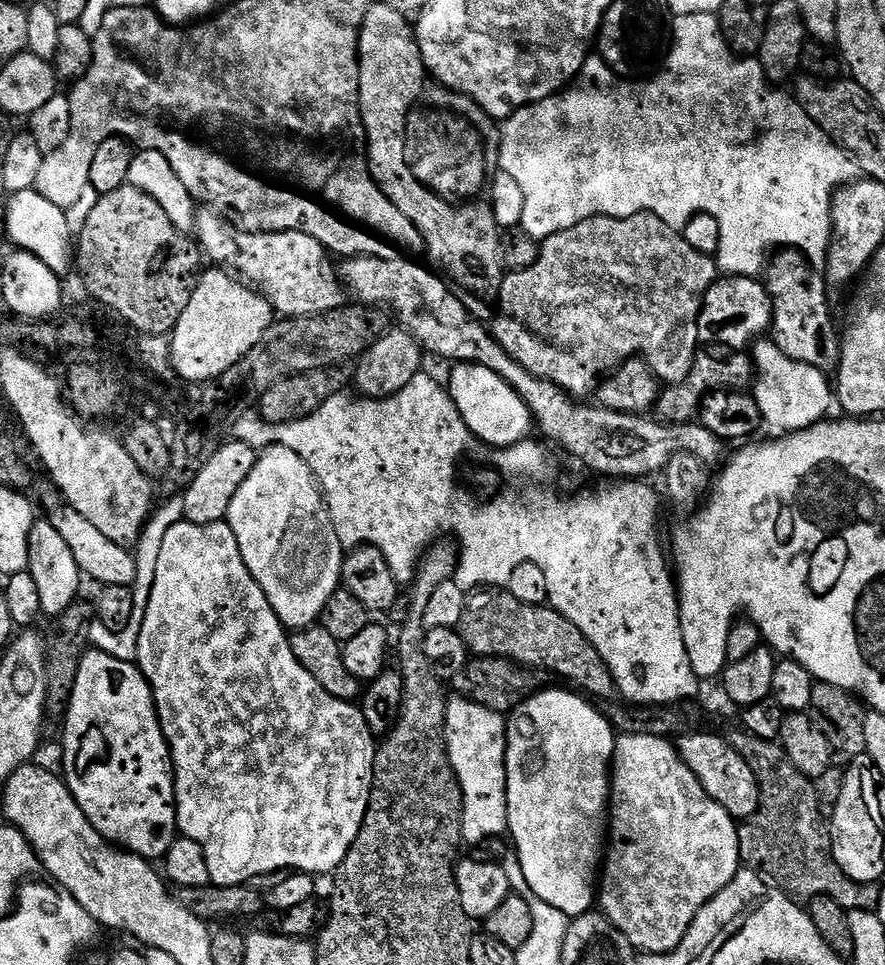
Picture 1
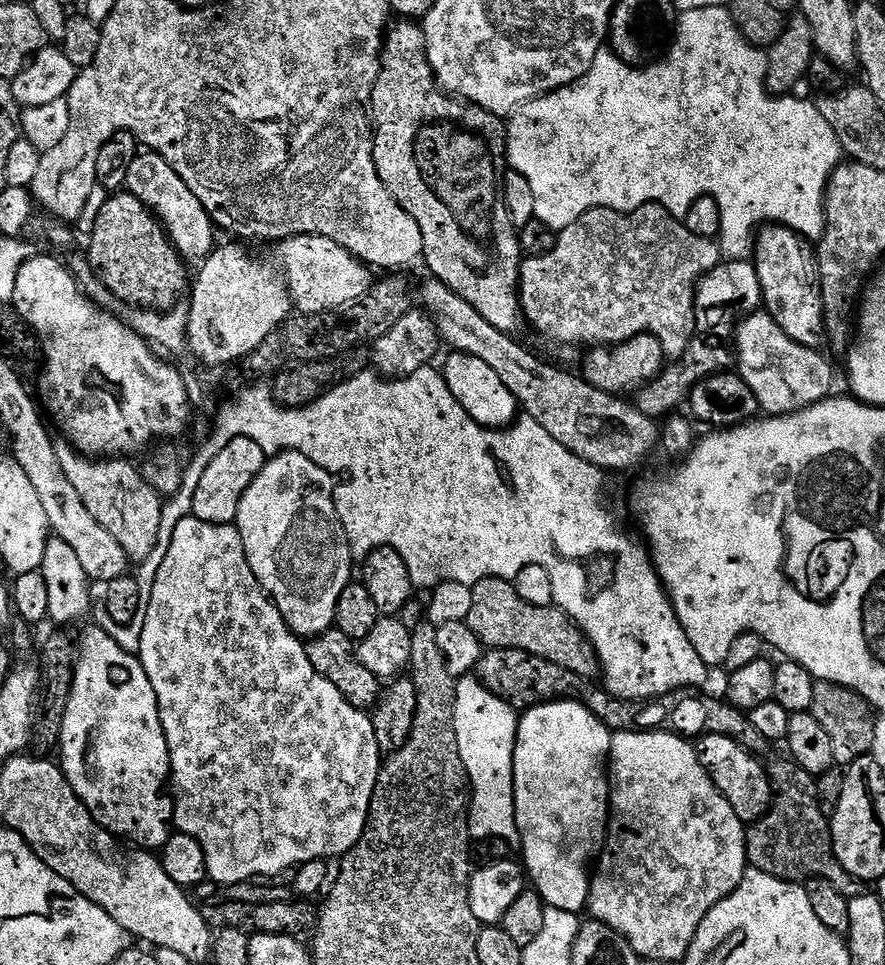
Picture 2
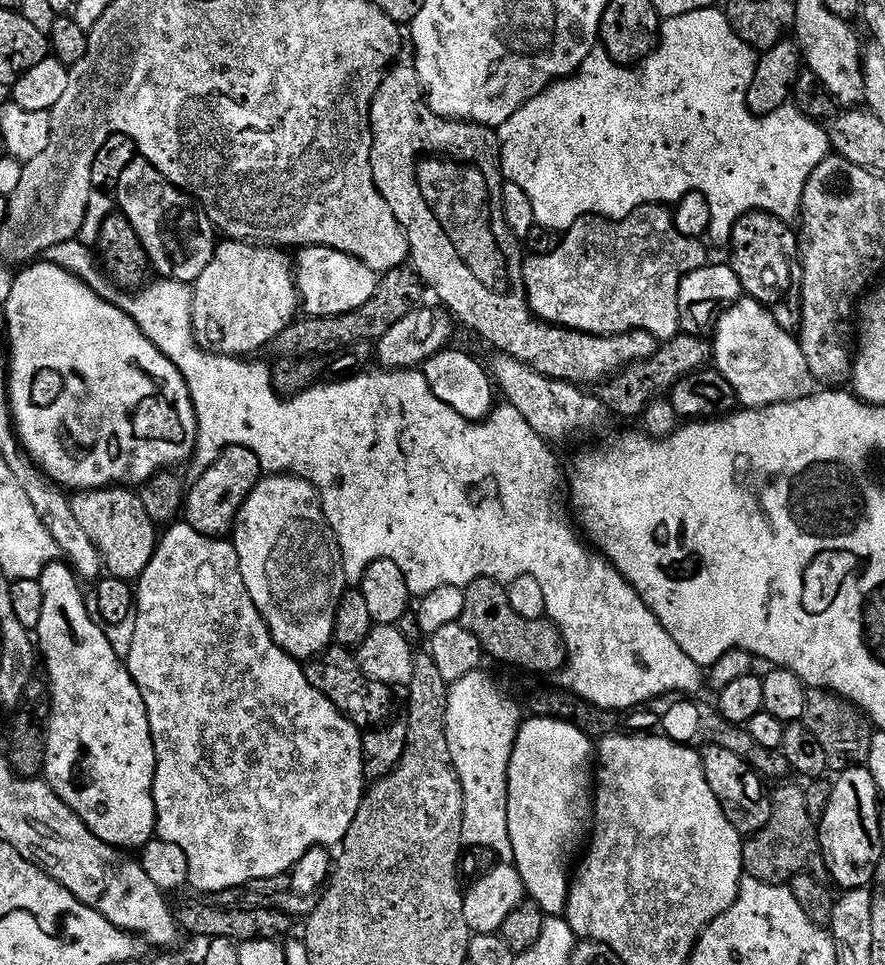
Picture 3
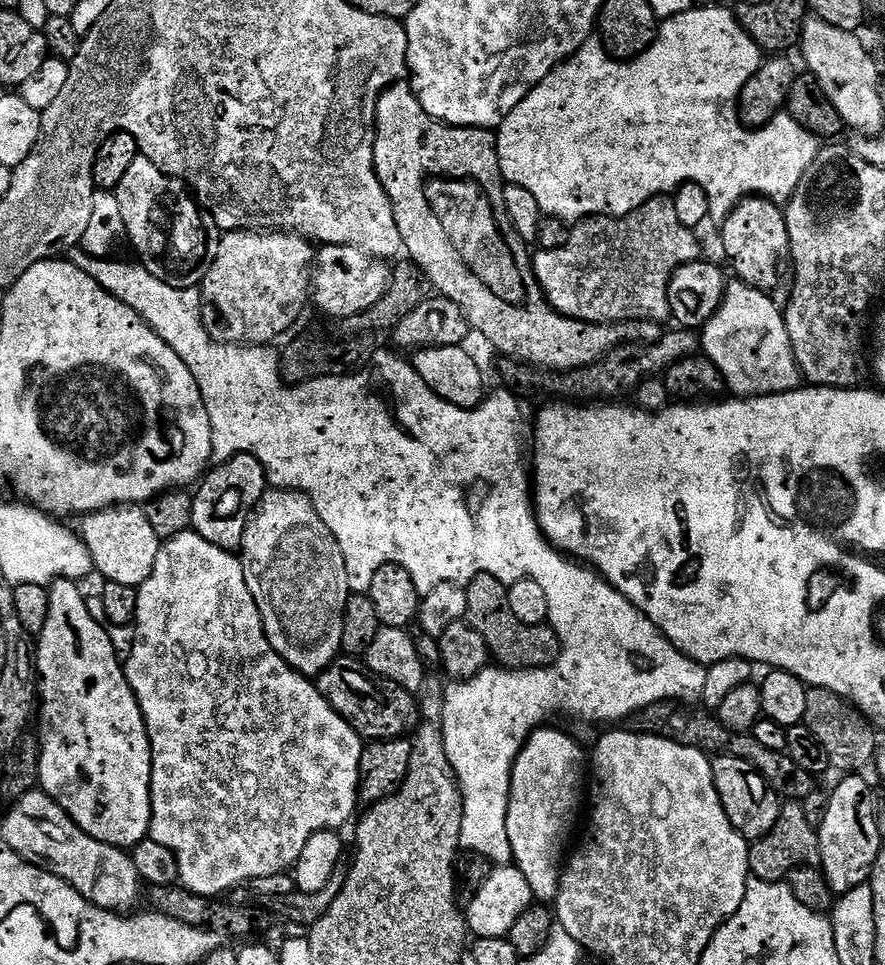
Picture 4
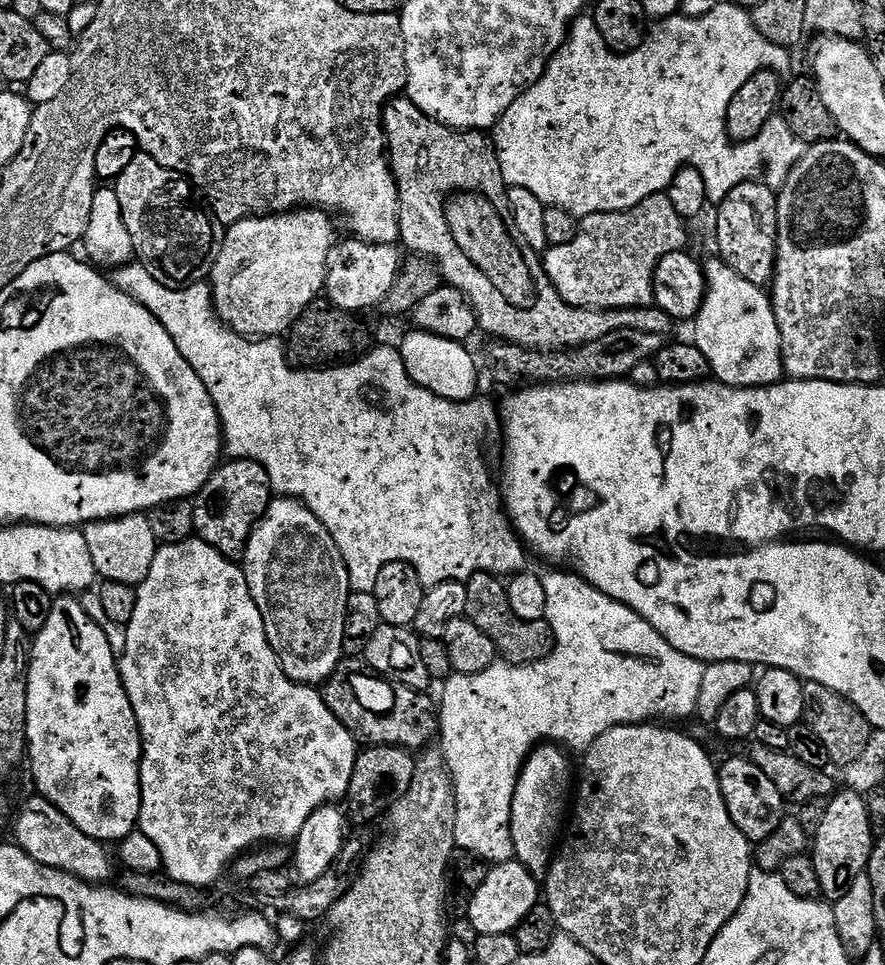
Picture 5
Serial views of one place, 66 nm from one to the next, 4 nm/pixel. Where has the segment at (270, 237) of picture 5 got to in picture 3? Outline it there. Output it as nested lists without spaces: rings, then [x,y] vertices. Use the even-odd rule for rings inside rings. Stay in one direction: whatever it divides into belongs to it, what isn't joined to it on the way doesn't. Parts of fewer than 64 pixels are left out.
[[[224,242],[217,247],[210,266],[192,288],[192,330],[205,349],[222,356],[248,358],[259,348],[267,349],[297,319],[298,293],[294,264],[287,251],[276,246],[257,246],[252,242]]]

